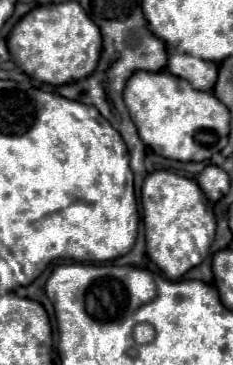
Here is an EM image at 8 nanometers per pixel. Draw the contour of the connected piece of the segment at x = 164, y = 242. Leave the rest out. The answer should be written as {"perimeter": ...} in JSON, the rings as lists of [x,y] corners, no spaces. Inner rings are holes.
{"perimeter":[[[169,171],[149,173],[141,189],[141,205],[147,255],[169,279],[179,279],[207,257],[215,237],[213,203],[203,197],[203,191],[193,179]]]}

